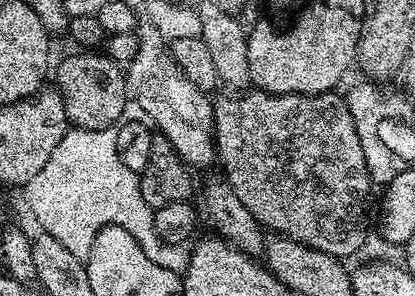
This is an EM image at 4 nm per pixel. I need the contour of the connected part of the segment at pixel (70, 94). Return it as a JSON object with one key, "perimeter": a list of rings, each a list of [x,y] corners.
{"perimeter":[[[80,51],[57,62],[56,88],[62,97],[66,120],[76,129],[109,129],[123,120],[128,99],[127,74],[118,61],[98,51]]]}

